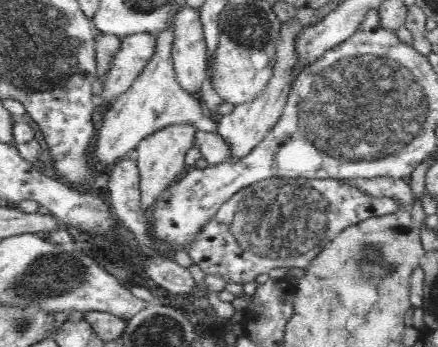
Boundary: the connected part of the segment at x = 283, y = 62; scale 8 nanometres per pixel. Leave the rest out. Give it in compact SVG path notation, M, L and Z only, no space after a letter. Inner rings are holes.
M296 18L287 24L281 24L281 36L275 44L275 61L271 70L271 78L267 82L267 88L263 90L263 94L259 98L255 98L249 103L243 102L235 105L231 113L223 115L219 120L218 133L231 147L229 161L237 161L248 156L281 118L289 92L291 92L291 86L297 78L297 74L294 74L296 65L295 39L303 27L306 26L301 25Z

